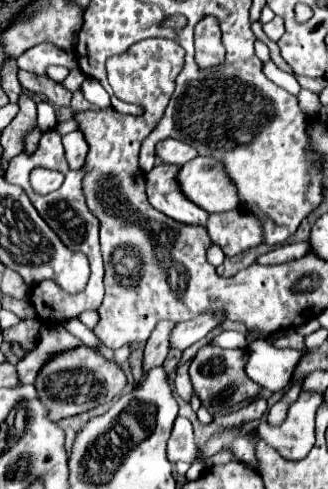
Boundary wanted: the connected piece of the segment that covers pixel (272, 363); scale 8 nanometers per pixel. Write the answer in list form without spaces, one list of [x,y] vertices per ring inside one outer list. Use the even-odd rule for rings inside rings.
[[[257,340],[249,344],[249,354],[245,368],[249,378],[271,392],[279,392],[289,386],[295,366],[305,352],[295,348],[275,348],[267,340]]]

